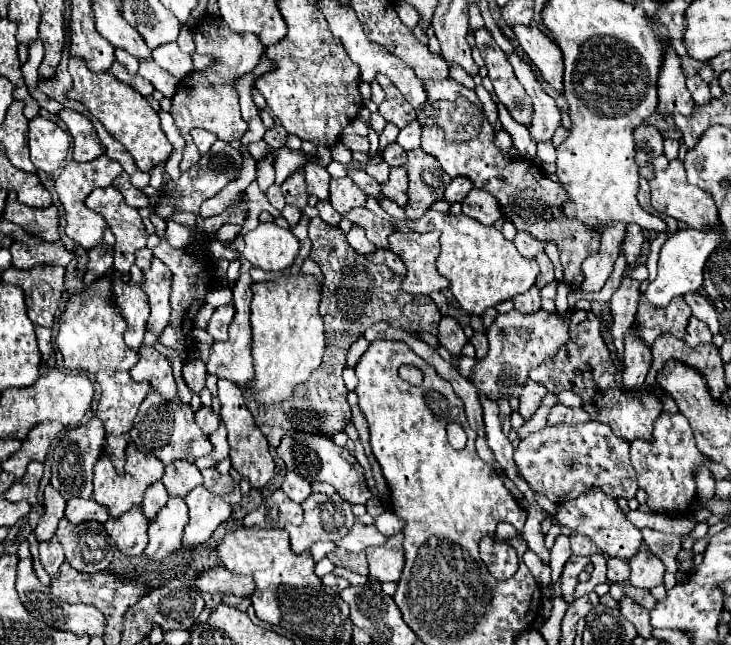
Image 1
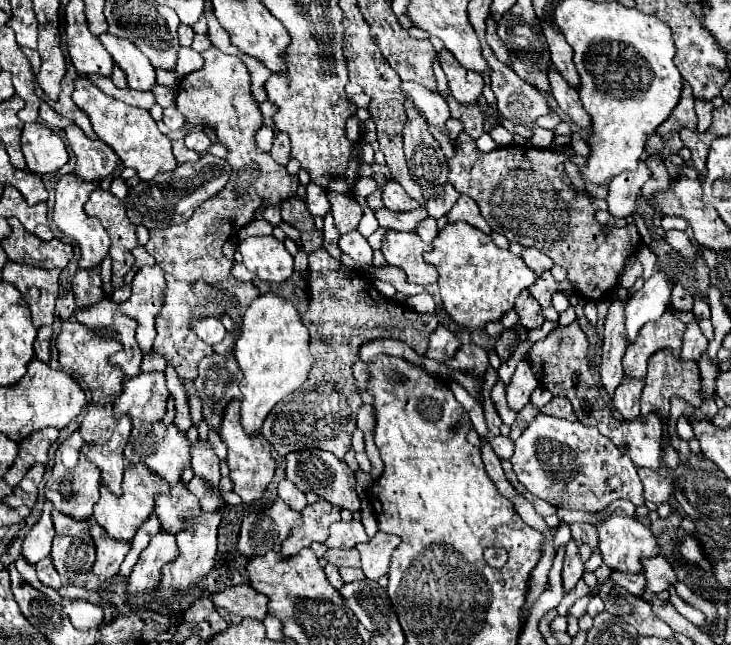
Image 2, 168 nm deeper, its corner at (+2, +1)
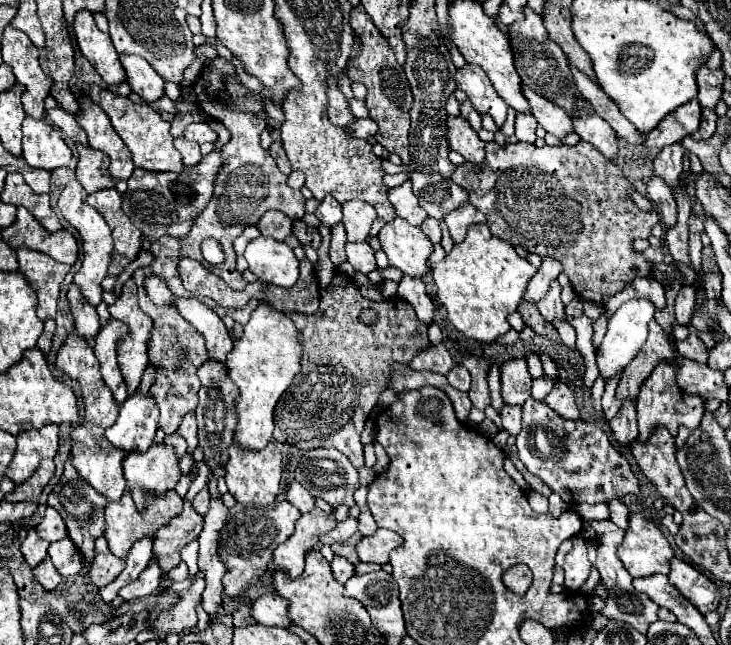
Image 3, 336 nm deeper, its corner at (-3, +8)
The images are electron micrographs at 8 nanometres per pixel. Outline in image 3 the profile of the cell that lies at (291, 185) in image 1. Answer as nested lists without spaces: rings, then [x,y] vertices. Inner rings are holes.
[[[294,220],[292,234],[300,240],[300,244],[308,244],[308,246],[314,246],[314,248],[320,246],[320,232],[318,232],[318,228],[310,228],[304,220]]]

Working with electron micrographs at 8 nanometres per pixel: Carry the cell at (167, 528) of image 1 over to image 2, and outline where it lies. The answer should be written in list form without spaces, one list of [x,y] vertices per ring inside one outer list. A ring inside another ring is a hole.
[[[159,533],[141,553],[133,573],[127,579],[125,593],[127,595],[143,595],[153,591],[161,581],[161,569],[165,563],[177,557],[175,537],[171,533]]]

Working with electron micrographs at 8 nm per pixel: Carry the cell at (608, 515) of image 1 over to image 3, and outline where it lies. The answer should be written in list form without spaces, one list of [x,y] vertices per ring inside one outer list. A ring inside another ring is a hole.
[[[634,512],[628,518],[628,528],[624,530],[624,542],[618,546],[618,558],[624,568],[634,576],[650,574],[668,574],[668,560],[674,556],[672,546],[660,532],[660,528]]]

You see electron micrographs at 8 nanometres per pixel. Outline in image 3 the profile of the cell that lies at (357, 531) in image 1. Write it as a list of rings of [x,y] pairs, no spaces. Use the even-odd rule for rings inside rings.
[[[350,516],[350,518],[346,518],[346,520],[338,522],[338,526],[336,526],[332,532],[320,536],[320,542],[324,542],[324,544],[344,542],[344,540],[348,540],[354,532],[358,532],[358,518],[352,518],[352,516]]]

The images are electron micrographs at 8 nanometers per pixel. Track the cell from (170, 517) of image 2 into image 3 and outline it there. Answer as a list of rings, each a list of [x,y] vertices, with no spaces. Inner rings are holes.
[[[184,500],[182,514],[178,514],[178,518],[172,518],[170,526],[162,526],[162,530],[158,530],[154,536],[154,556],[158,558],[164,572],[180,564],[182,546],[198,538],[202,524],[202,516],[194,510],[192,502]]]

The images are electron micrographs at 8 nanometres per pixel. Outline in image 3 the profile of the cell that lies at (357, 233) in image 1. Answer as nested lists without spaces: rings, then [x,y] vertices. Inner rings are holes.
[[[366,240],[364,242],[346,242],[346,256],[356,272],[368,274],[368,272],[376,270],[374,250]]]

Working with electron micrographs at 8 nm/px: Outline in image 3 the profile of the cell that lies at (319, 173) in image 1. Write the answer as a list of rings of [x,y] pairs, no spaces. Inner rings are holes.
[[[326,194],[326,198],[318,204],[316,212],[314,212],[324,226],[332,228],[334,224],[342,222],[342,210],[340,210],[340,202],[336,202],[336,198],[330,198],[330,194]]]

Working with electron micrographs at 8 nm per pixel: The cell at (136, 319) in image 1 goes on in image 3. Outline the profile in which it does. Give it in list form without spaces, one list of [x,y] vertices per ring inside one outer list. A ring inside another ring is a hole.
[[[110,318],[108,324],[102,326],[94,338],[94,354],[100,360],[102,378],[108,384],[108,388],[112,390],[114,400],[118,404],[122,404],[128,396],[126,382],[122,380],[122,372],[118,366],[118,342],[122,338],[126,338],[128,332],[130,330],[126,330],[126,326],[122,326],[122,322]]]

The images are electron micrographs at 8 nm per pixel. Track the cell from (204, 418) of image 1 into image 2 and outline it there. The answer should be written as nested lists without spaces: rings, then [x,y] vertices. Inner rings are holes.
[[[197,441],[191,449],[191,469],[197,477],[207,481],[213,491],[219,491],[219,459],[209,443]]]

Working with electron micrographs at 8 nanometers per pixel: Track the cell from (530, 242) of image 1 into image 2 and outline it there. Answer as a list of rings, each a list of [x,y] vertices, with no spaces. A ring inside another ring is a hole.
[[[525,249],[523,261],[537,273],[537,277],[541,273],[545,273],[545,271],[551,271],[551,267],[553,267],[553,261],[545,253],[541,253],[537,249]]]

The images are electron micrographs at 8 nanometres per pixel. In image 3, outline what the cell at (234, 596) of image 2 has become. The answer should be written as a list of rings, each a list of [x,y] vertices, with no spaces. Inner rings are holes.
[[[266,592],[250,604],[250,614],[258,624],[288,628],[292,622],[288,618],[288,604],[276,592]]]

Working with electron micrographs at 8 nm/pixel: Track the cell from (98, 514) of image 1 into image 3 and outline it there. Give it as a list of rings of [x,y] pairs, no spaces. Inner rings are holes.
[[[46,506],[46,514],[44,514],[42,522],[36,528],[38,528],[38,534],[42,538],[46,538],[48,542],[56,542],[56,540],[60,540],[68,534],[62,516],[58,514],[58,510],[54,510],[50,506]]]

